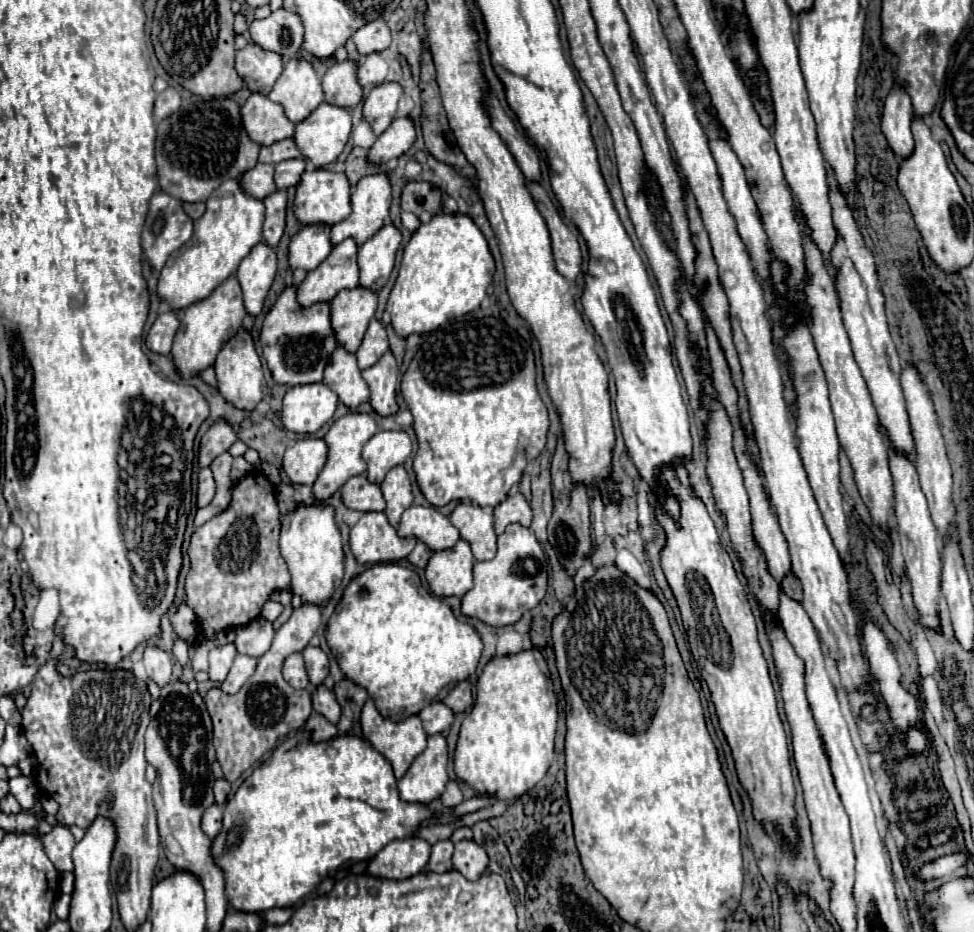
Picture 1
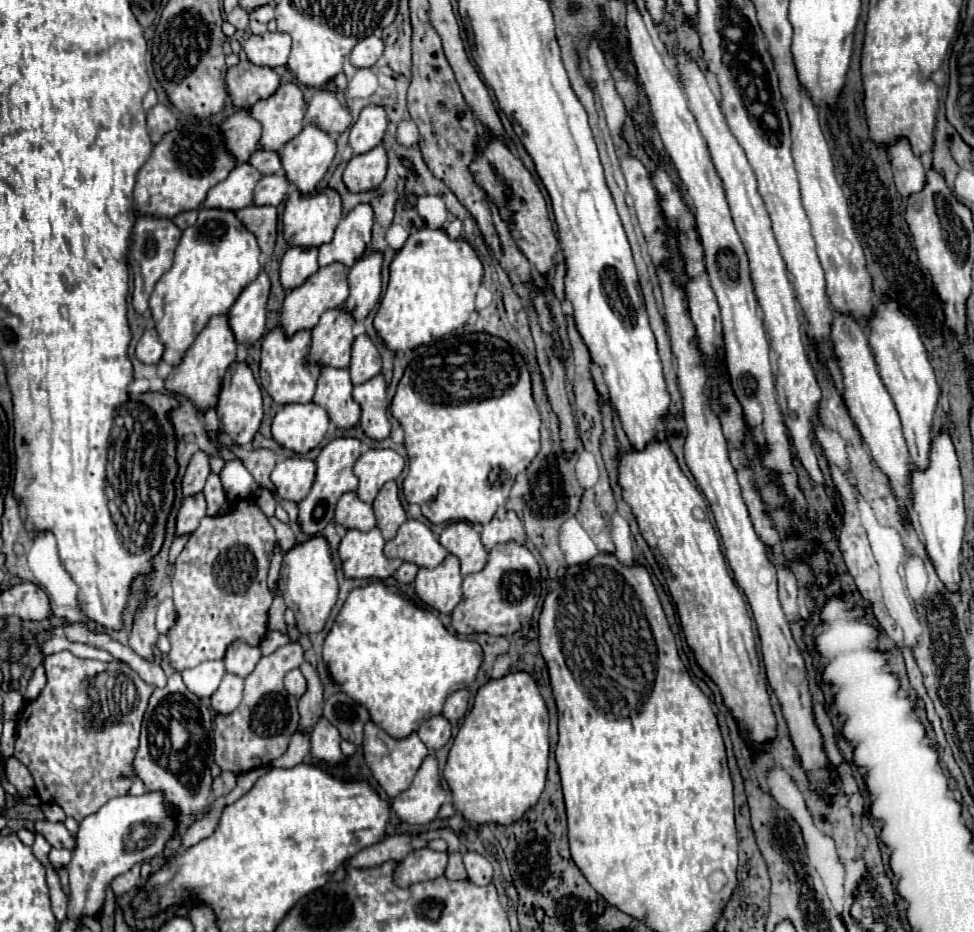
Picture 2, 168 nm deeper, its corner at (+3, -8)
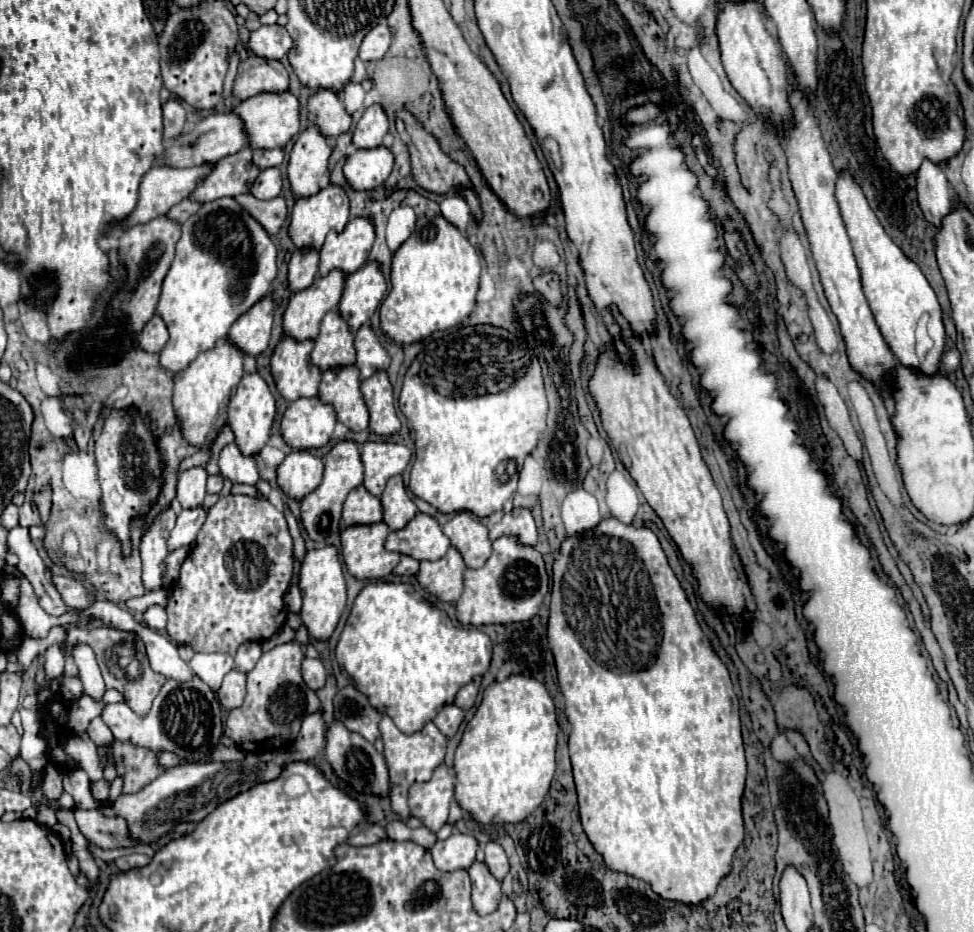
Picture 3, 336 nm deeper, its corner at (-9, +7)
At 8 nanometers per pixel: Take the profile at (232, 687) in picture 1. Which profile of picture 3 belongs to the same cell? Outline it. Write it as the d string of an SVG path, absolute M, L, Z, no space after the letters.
M231 670L217 692L221 706L227 710L239 708L245 700L245 694L247 694L247 674L239 670Z

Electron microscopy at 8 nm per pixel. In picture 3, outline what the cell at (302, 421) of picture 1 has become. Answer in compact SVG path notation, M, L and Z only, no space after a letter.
M299 398L291 402L283 414L283 440L295 450L319 448L331 440L337 414L331 404L315 398Z

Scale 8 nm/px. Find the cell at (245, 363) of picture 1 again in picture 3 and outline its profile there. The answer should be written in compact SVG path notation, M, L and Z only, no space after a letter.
M249 372L241 378L235 396L229 402L229 426L235 434L235 442L241 448L243 454L253 456L257 454L271 436L271 424L275 416L275 398L267 386L267 382L261 378L259 372Z

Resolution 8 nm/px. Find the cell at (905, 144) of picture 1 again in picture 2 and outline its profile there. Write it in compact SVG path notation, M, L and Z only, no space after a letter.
M905 139L899 141L897 145L889 147L887 155L891 159L897 191L901 195L901 199L907 201L911 195L919 193L927 183L927 175L921 165L921 159L913 155L913 151Z

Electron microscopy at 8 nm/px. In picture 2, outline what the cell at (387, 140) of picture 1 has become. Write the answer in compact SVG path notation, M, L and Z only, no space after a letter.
M377 145L375 149L355 155L345 171L343 171L343 183L351 193L371 191L381 185L387 173L387 153L383 145Z

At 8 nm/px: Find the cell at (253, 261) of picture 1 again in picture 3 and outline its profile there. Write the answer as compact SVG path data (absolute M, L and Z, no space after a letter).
M271 294L263 296L257 304L253 304L253 308L249 308L233 322L229 330L229 340L247 354L257 356L259 352L263 352L269 346L273 308L275 304Z

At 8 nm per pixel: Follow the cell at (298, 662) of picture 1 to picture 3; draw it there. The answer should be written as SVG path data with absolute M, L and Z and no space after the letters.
M305 658L303 660L303 666L301 666L301 674L303 674L303 680L305 684L311 688L311 690L319 690L325 686L325 666L321 660L313 660L313 658Z

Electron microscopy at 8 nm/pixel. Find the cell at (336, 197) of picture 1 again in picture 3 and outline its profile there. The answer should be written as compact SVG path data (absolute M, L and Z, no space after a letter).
M333 186L333 192L321 190L315 196L295 200L289 234L291 234L291 240L295 242L297 248L309 246L309 248L319 250L323 246L323 242L325 242L325 236L331 230L341 232L347 222L349 222L349 198L347 198L347 194L345 194L345 190L341 186Z

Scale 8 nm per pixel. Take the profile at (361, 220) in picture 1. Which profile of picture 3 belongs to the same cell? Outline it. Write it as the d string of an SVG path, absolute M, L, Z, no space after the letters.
M369 216L351 218L343 232L329 232L321 248L319 274L341 268L345 274L355 272L367 262L375 240L375 224Z

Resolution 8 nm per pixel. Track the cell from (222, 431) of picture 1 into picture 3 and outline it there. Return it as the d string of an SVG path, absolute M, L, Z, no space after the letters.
M193 466L179 476L177 500L181 502L183 508L195 508L197 504L203 502L203 498L207 494L207 490L205 490L207 478L209 478L209 474L207 474L205 466Z

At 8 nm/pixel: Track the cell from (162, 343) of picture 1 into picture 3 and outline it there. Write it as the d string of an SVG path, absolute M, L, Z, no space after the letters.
M155 314L153 320L149 320L149 324L145 324L145 328L139 334L139 348L143 348L145 352L161 352L167 340L169 340L167 326L163 318Z

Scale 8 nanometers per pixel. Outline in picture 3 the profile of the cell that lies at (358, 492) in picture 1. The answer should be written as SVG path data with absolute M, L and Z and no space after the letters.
M357 486L349 492L343 504L343 522L345 526L353 524L373 524L383 520L383 506L377 496L367 492L365 486Z

